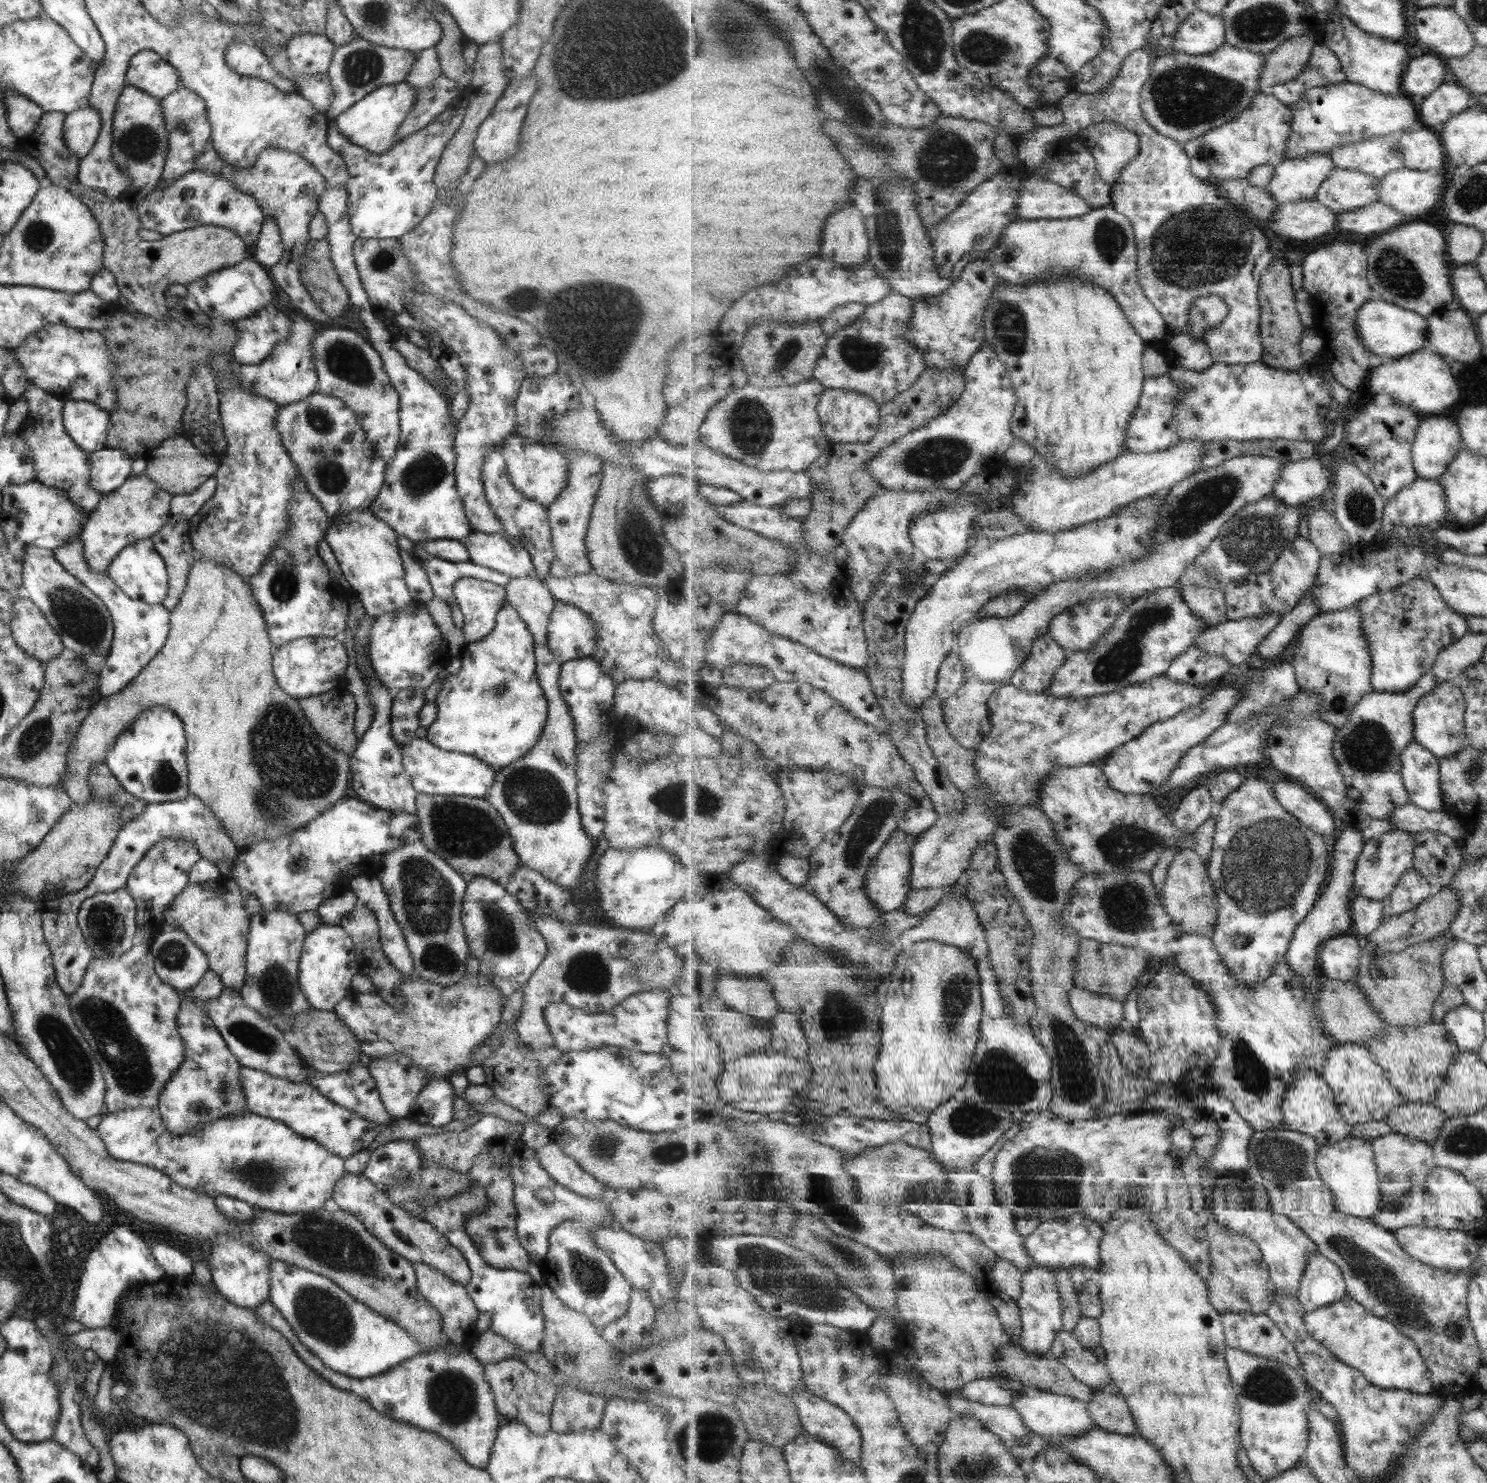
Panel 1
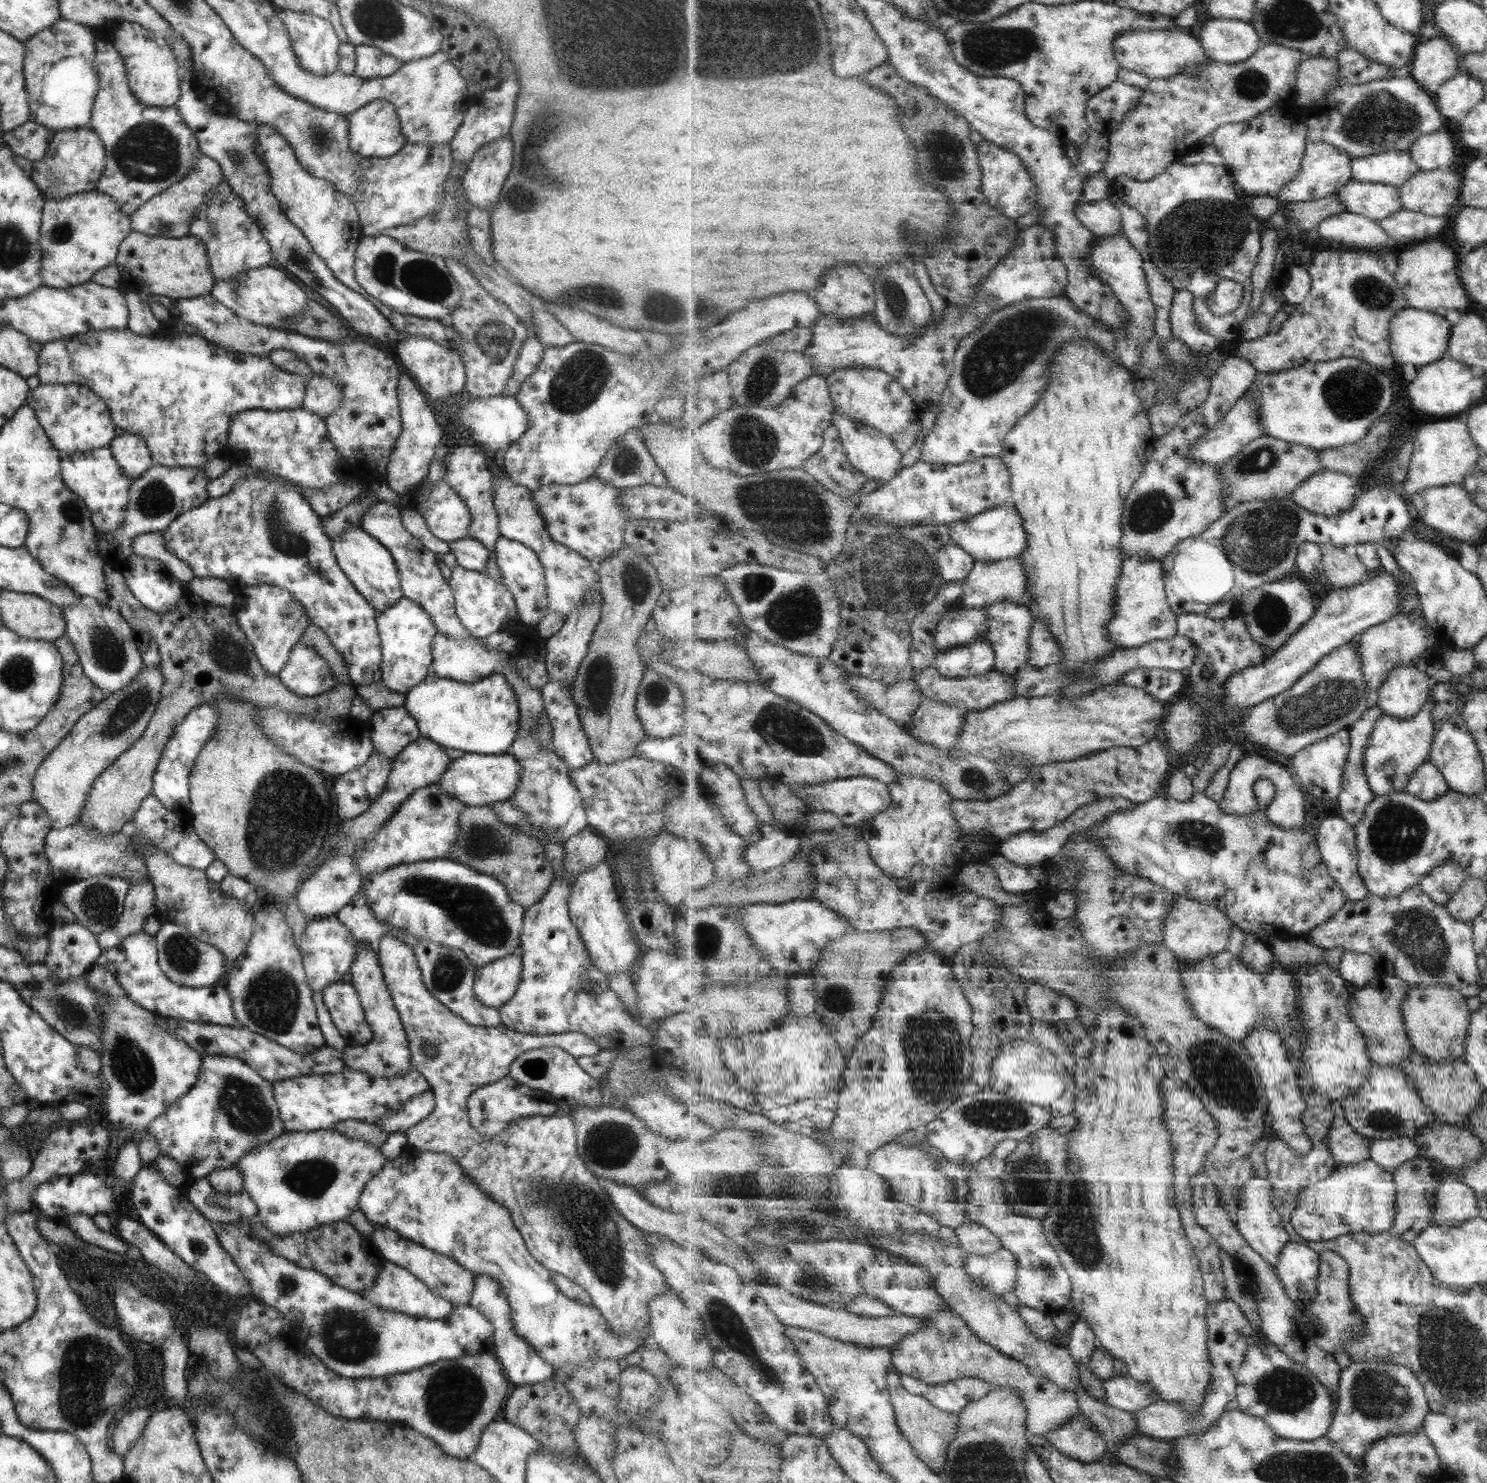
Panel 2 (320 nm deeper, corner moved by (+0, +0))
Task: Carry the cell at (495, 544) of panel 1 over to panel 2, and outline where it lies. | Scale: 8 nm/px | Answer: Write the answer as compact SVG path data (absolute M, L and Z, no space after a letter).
M499 535L494 542L494 561L502 585L512 594L518 618L526 626L535 626L548 611L544 568L537 555L520 542Z

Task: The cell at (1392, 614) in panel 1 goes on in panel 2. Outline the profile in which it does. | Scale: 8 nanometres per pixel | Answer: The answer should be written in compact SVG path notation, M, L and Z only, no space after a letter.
M1423 664L1392 670L1380 690L1381 714L1406 718L1420 713L1429 700L1433 687L1431 680Z

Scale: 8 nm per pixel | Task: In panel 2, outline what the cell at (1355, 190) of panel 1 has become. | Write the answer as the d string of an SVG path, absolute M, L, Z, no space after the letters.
M1353 178L1340 186L1336 194L1347 211L1378 222L1404 209L1399 188L1385 183L1361 182Z

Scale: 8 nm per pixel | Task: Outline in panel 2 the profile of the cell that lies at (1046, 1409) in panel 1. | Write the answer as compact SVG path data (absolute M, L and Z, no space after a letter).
M1078 1414L1047 1434L1048 1441L1063 1454L1081 1462L1095 1462L1106 1454L1104 1435L1083 1414Z

